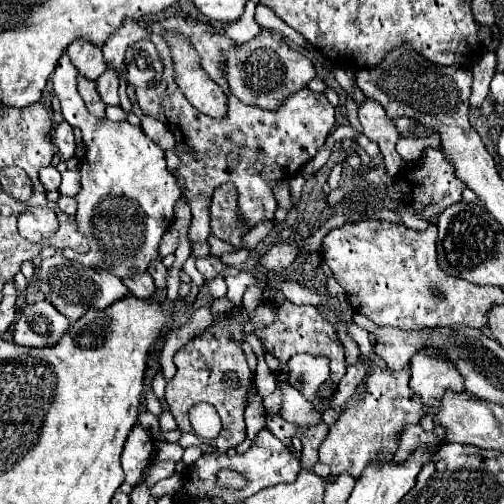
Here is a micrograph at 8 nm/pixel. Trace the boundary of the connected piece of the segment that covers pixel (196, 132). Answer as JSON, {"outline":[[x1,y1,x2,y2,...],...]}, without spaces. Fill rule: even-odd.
{"outline":[[182,17,164,19,162,23,150,23,150,41,156,45,162,61,164,61,164,75,154,89,138,91,138,103,144,113,164,121,168,129,176,137,176,149,180,153,182,165,174,171,174,177,184,177,186,191,184,195,192,207,192,225,190,225,190,239,192,243,206,241,210,235,210,201,212,193,222,183,232,183,238,189,238,207,242,213,242,225,252,231,258,223,266,221,262,217,274,217,276,199,272,195,272,181,274,179,290,179,300,173,302,165,306,165,318,149,324,145,326,137,334,127,334,107,328,103,324,93,312,93,310,89,300,89,288,99,278,111,264,111,258,107,244,105,228,91,226,79,218,71,218,59,222,59,222,51,232,47,234,41,216,35,214,29,206,27,204,23,196,23],[164,31,184,35,196,49,200,57,202,69,216,81,228,99,228,115,224,119,214,119,198,109,194,109,188,99,182,95,174,81,174,65,170,45,164,39]]}

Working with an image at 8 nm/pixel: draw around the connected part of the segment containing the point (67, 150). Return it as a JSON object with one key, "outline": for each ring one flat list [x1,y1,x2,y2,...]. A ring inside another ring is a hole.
{"outline":[[68,123,56,125,56,129,54,129,54,145,58,147,58,153,62,155,64,161,74,157,76,143,74,143,74,135,72,135,72,127]]}

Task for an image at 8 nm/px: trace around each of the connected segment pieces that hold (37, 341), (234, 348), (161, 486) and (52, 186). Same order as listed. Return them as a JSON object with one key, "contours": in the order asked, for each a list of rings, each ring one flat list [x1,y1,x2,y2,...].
{"contours":[[[48,301,30,303,22,309,14,325,14,343,28,347,54,345,68,327,70,321]],[[230,313,218,323,210,325,206,331,190,339,176,355,176,375,166,385,166,403,180,427,180,431,192,431,188,413,196,403,210,403,218,409,218,415,222,419,222,431,216,439,202,439,202,443,212,445,218,451,226,451,230,447,238,447,246,439,246,423,244,423,244,411,248,405,248,397,252,395,252,383,254,373,248,367,246,355,242,351,244,341,244,325,238,323]],[[172,475,168,479,158,481,152,487,152,495,172,495,172,493,178,491,178,487,182,487,182,477,180,475]],[[48,165,48,167,40,169,40,183,44,185,46,191,56,191,60,185,60,173,56,171,56,167]]]}

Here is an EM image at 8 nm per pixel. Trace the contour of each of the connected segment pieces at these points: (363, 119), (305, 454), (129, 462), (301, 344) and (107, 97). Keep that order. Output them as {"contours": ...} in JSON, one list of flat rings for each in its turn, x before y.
{"contours":[[[366,99,364,103,358,103,358,121,362,125,362,133,380,147,384,155,386,173,390,179,394,179,404,165,404,161,398,157,394,149,396,141,400,139,400,133,396,131,394,123,386,119,384,107,374,99]],[[318,423,318,425,310,425,310,427,300,427,296,437,302,441,302,457,300,457,300,465,304,469,312,469,318,463,318,445,324,441,328,433,328,425]],[[136,425,134,433,130,433,122,451,122,469,126,473,128,485,136,485,140,481,144,469,152,461,152,451,154,451,152,437,140,425]],[[284,301,278,309,278,321,272,323,270,327,264,327,264,329,258,329,256,335,262,339,264,347,276,355,278,359,282,359,284,367,282,367,282,373,278,375,278,381,280,379,286,379,288,377,288,367,286,367,286,361,294,355,294,353,310,353,310,355,324,355,330,359,330,377,328,381,318,389,318,395,320,397,326,397,330,391,334,391,334,387,338,385,338,381,346,375,346,365,344,365,344,347,336,335,336,329,334,325,324,319,324,315,318,311,318,307,312,307,312,305,294,305,290,301]],[[108,67,98,77,96,85,98,85,98,93,106,105,120,105,120,101,118,101,118,73,112,67]]]}

